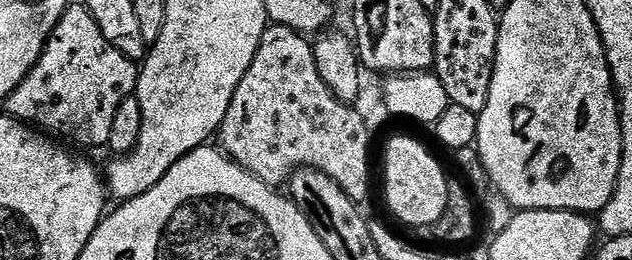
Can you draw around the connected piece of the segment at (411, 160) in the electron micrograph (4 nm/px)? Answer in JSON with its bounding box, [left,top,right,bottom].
[385,137,450,227]

